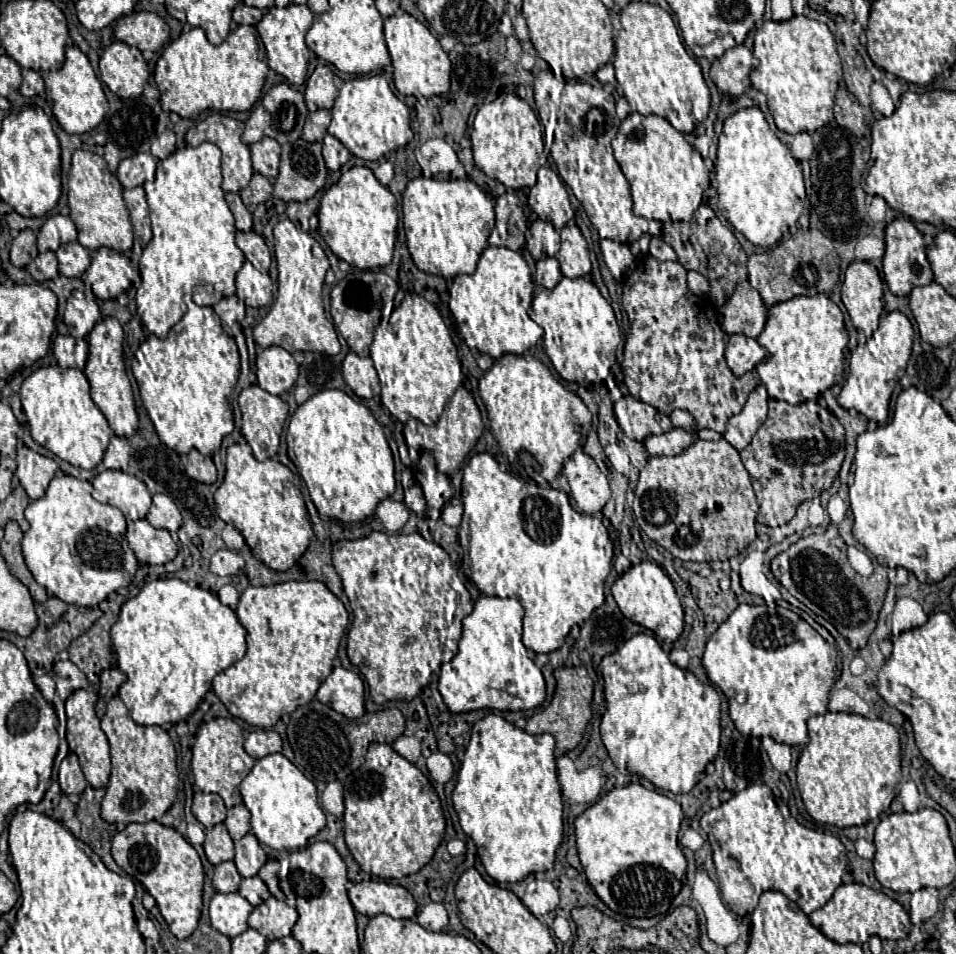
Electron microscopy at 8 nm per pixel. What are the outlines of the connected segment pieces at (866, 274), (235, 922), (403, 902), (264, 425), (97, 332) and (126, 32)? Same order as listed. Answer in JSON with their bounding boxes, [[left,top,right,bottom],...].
[[841,261,883,337],[209,893,253,937],[347,881,417,919],[239,385,289,461],[85,317,139,437],[115,11,169,51]]

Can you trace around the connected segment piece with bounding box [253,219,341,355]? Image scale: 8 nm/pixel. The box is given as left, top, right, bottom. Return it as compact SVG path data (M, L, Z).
M285 219L275 225L275 257L278 269L277 299L267 317L253 329L256 344L262 349L279 345L289 353L321 351L337 355L341 345L321 301L325 271L329 269L329 259L323 247L311 235L305 237L293 221Z

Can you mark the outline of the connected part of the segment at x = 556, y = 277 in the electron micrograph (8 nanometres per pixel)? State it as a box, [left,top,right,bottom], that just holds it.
[535,257,563,289]

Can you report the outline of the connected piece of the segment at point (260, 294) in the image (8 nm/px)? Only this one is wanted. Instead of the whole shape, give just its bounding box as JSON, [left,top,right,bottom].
[236,261,273,307]

